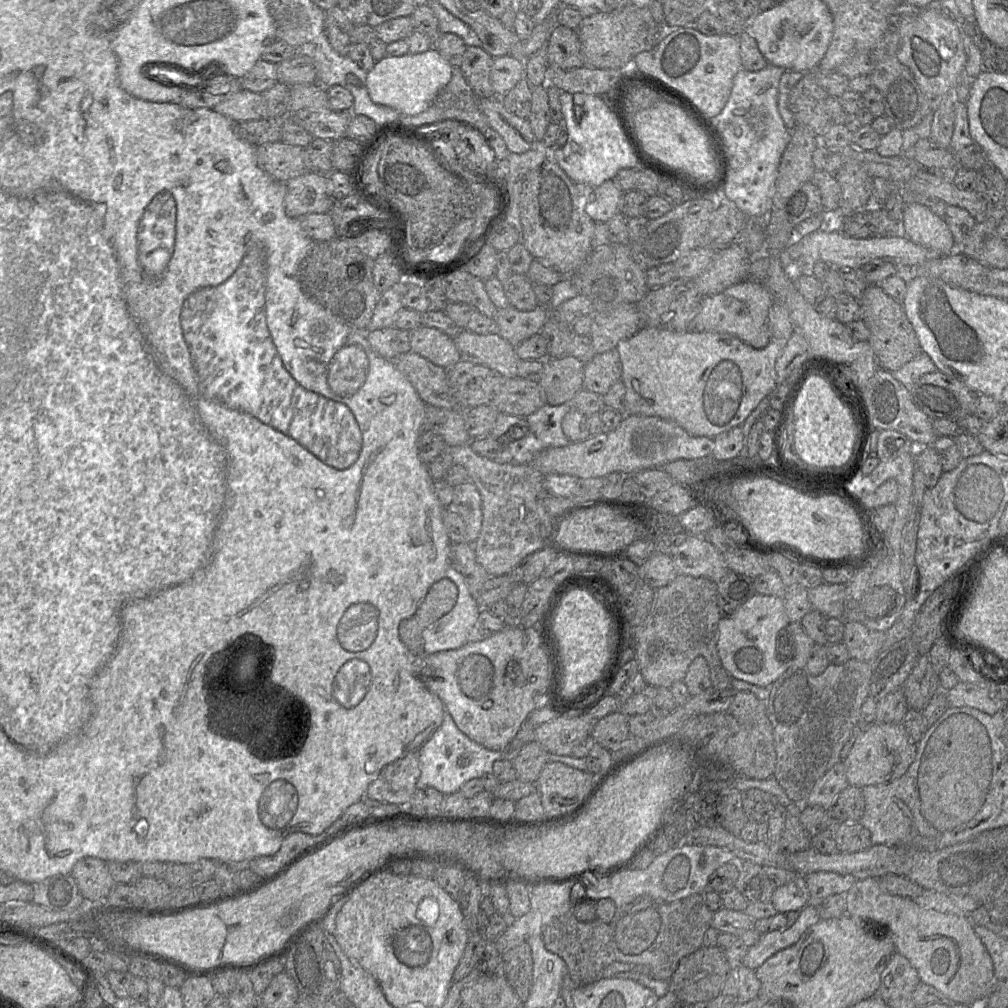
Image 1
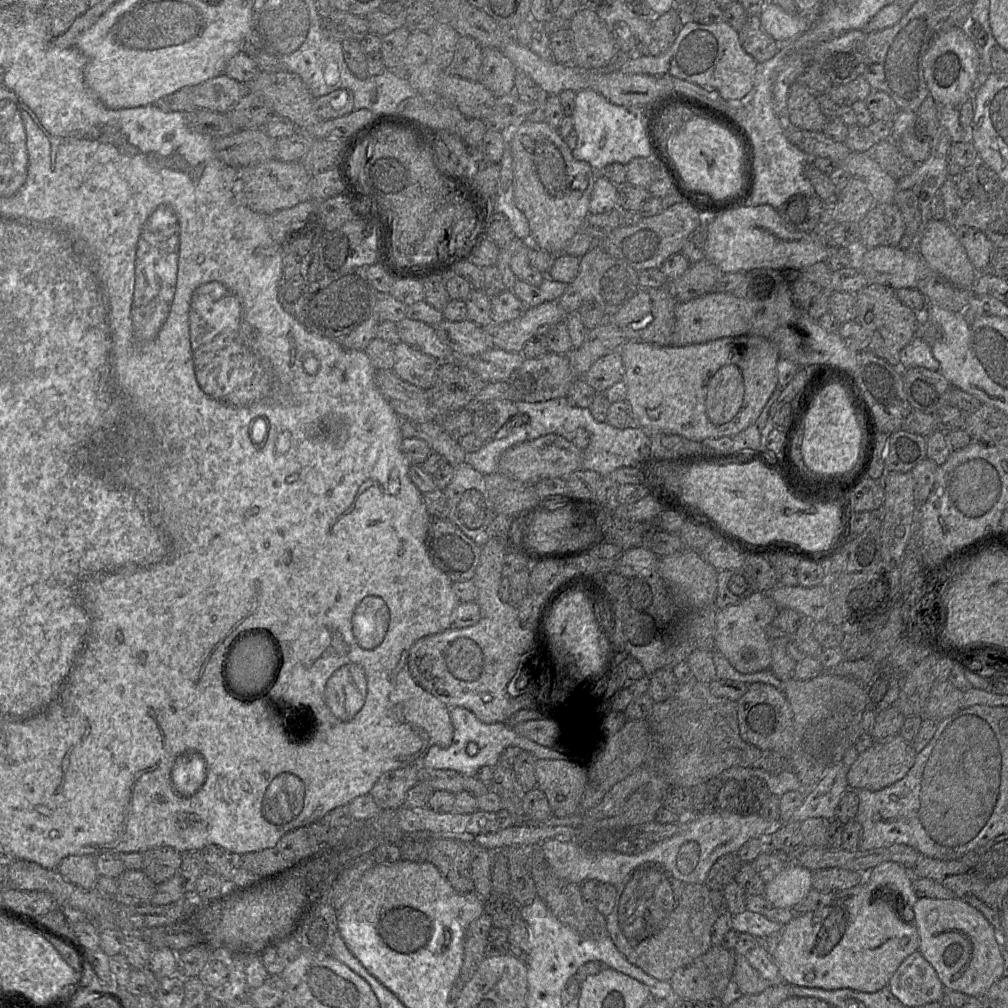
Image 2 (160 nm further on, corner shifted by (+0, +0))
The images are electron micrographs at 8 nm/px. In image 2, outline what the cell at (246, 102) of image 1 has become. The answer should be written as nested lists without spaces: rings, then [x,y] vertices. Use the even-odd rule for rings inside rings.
[[[225,73],[192,87],[195,108],[225,113],[248,93],[247,86]]]

